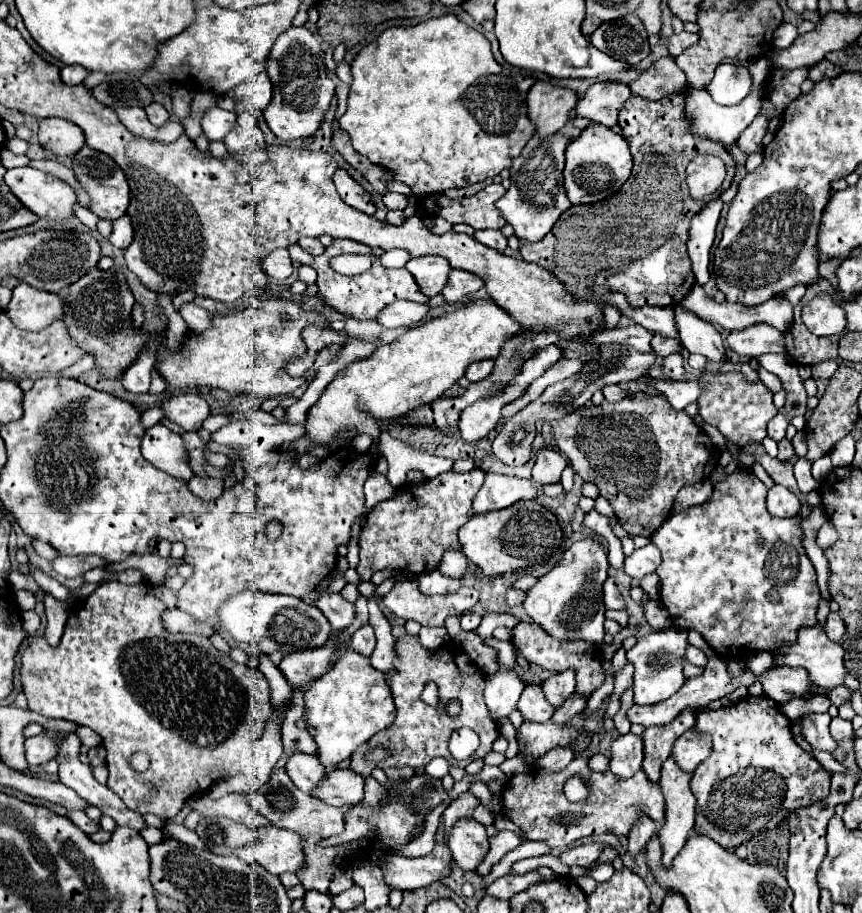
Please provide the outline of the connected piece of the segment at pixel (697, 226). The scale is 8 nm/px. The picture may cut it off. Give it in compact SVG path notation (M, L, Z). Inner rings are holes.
M704 208L700 210L690 224L688 238L688 254L692 258L692 270L696 274L698 284L706 284L710 278L710 250L716 238L716 226L722 208Z

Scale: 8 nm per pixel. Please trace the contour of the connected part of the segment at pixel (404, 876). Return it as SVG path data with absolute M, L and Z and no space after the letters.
M440 819L434 850L422 858L404 858L392 854L382 866L384 882L394 890L414 890L442 880L448 874L448 866L452 862L450 850L444 844L443 836L444 828Z

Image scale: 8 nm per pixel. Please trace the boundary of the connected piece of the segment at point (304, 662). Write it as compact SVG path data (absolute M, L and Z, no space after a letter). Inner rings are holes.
M360 595L355 606L357 615L351 626L338 634L330 634L330 640L322 648L314 648L314 652L294 652L282 658L278 668L282 670L284 678L292 682L292 686L310 684L312 680L324 676L330 666L348 650L350 636L369 620L367 599Z

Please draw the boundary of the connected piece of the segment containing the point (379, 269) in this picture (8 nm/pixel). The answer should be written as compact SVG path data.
M334 240L332 246L328 246L324 250L324 254L320 254L320 256L310 256L298 244L290 246L288 252L290 252L292 260L308 264L308 266L312 266L318 272L318 280L316 280L318 294L324 296L330 306L334 306L338 312L350 314L350 316L354 316L358 320L374 320L374 318L378 318L378 312L382 312L382 308L386 308L394 300L412 300L412 302L428 304L428 296L422 294L422 290L418 288L414 276L410 276L410 272L406 268L388 270L388 268L384 268L380 264L378 256L374 256L374 262L372 262L370 270L366 270L362 274L356 274L356 276L344 276L344 274L338 274L336 270L330 268L330 260L340 256L340 254L372 254L370 248L360 242L354 242L354 240Z

